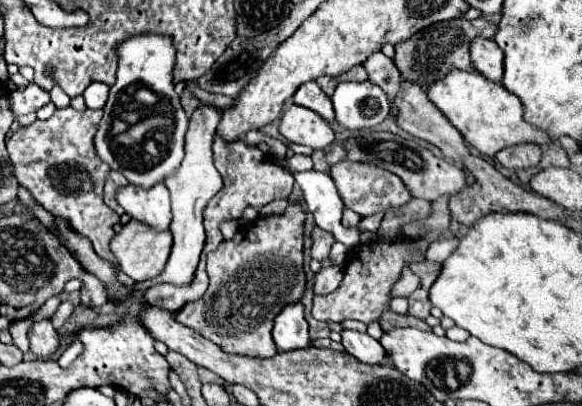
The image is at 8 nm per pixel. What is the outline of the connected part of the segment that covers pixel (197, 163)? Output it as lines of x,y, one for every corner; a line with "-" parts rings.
199,104
199,108
189,118
189,128
185,134
183,164
175,176
169,176
165,180
165,186
169,188
171,202
173,202
173,224
171,224
173,248
171,248
165,270
159,276
155,276
153,280
137,283
131,288
133,291
146,290
156,284
163,284
163,282
169,282
175,286
187,286
193,282
195,270
199,264
199,254
205,244
203,208
207,206
211,196
215,196
215,192
219,192
219,188
223,186
221,176
219,176
217,168
213,166
213,152
211,152
211,144
213,144
213,136
217,132
219,120
221,120
221,110
215,108
213,104

